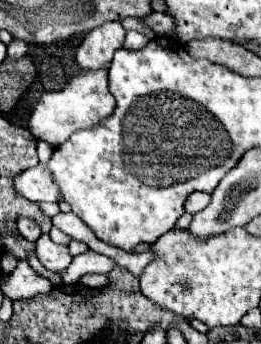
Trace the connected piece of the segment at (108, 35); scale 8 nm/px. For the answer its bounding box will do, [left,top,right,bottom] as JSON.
[76,21,126,69]

